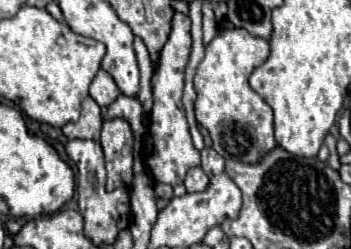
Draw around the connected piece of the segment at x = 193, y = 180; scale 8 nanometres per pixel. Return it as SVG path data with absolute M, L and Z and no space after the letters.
M193 167L187 171L187 177L185 177L185 187L189 193L199 193L199 191L205 191L207 187L211 185L209 177L205 175L205 171L201 167Z

